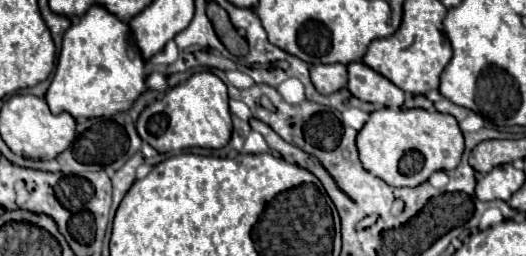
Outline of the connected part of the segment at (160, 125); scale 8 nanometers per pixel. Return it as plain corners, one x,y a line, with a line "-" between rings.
201,71
167,91
161,99
147,105
137,119
137,133
159,153
181,151
189,147
221,149
229,143
233,131
227,103
229,97
225,83
217,75

